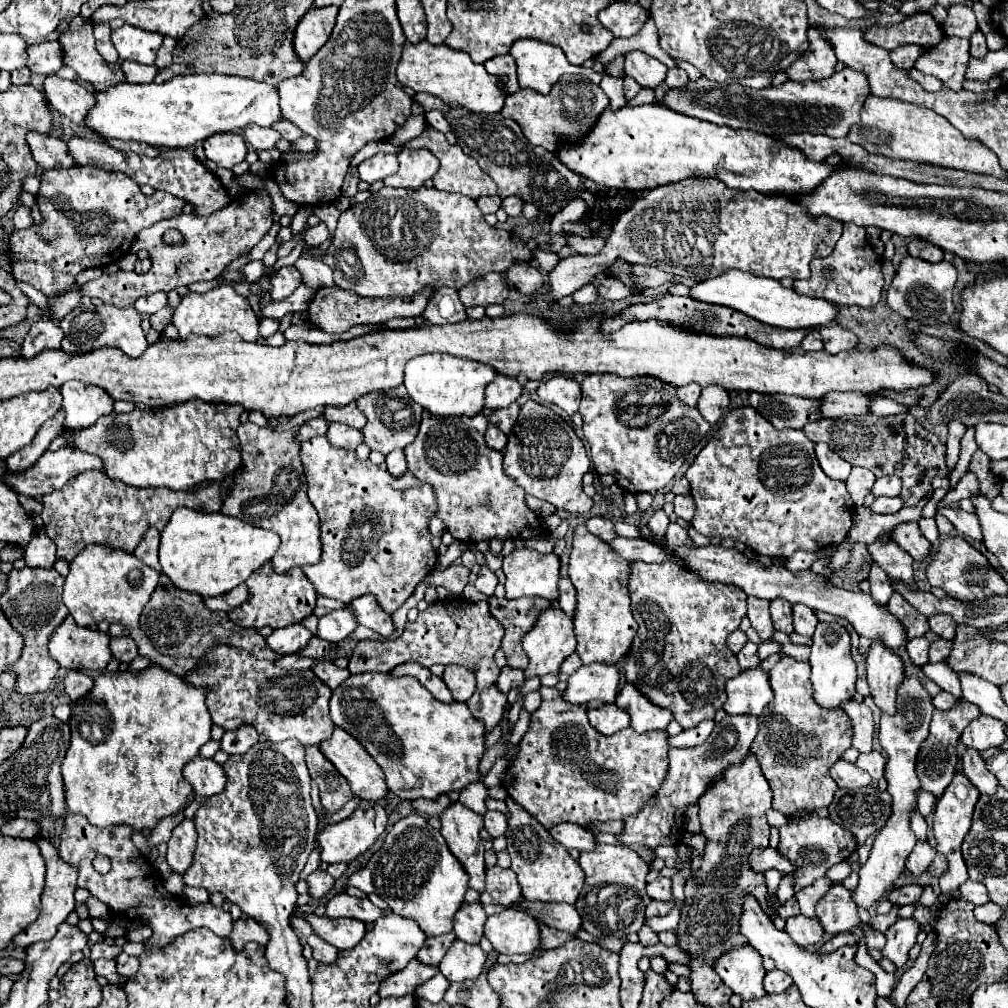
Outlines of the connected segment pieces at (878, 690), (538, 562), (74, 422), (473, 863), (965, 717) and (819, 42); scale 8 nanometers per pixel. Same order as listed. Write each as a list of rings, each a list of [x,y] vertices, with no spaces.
[[[874,641],[870,647],[870,653],[866,657],[868,661],[868,685],[870,685],[870,697],[886,715],[896,715],[896,695],[898,685],[904,679],[902,673],[902,661],[890,653],[880,641]]]
[[[516,549],[504,557],[506,597],[544,597],[558,599],[560,557],[556,553],[538,553],[534,549]]]
[[[66,381],[62,385],[62,397],[62,409],[66,411],[64,427],[70,429],[86,429],[102,415],[114,411],[114,399],[104,389],[84,381]]]
[[[460,801],[452,803],[442,815],[442,835],[466,873],[470,875],[470,887],[482,893],[484,885],[484,847],[480,831],[484,827],[482,815],[464,807]]]
[[[958,699],[956,705],[948,711],[942,711],[942,709],[934,711],[934,717],[932,717],[932,723],[930,723],[930,735],[922,743],[922,749],[918,751],[918,757],[916,757],[916,773],[918,773],[918,779],[922,783],[922,789],[930,791],[936,797],[940,797],[944,793],[944,789],[950,785],[950,781],[956,773],[956,763],[958,763],[956,745],[958,745],[960,733],[964,731],[964,727],[972,719],[976,719],[980,715],[982,715],[980,709],[976,705],[970,705],[964,699]]]
[[[814,27],[808,29],[808,43],[810,43],[810,49],[802,57],[798,57],[790,65],[790,69],[786,69],[788,79],[792,81],[824,79],[834,73],[838,59],[832,43]]]

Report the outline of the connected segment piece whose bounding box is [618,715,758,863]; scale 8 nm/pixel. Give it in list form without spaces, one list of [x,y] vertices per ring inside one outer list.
[[[726,715],[722,723],[716,723],[712,735],[708,737],[708,741],[700,747],[694,749],[678,749],[678,747],[670,747],[668,759],[670,759],[670,773],[666,777],[666,785],[662,785],[658,797],[654,797],[654,801],[642,809],[642,813],[638,813],[638,817],[632,817],[630,821],[624,821],[624,833],[618,835],[618,839],[638,851],[638,855],[642,859],[646,859],[648,863],[654,861],[652,855],[652,847],[656,845],[676,845],[682,841],[680,831],[684,831],[682,827],[682,815],[686,811],[686,807],[690,803],[696,803],[698,797],[710,787],[710,783],[714,779],[718,779],[722,775],[722,771],[732,765],[742,761],[742,757],[748,753],[754,737],[758,731],[758,717],[756,715]]]

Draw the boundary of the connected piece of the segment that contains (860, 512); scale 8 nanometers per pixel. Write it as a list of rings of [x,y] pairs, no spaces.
[[[922,503],[922,505],[914,507],[914,509],[904,507],[902,511],[898,511],[894,515],[876,515],[868,507],[856,507],[854,521],[852,521],[852,527],[850,527],[848,535],[846,535],[846,541],[870,545],[872,541],[876,541],[878,533],[890,531],[892,527],[896,527],[898,523],[904,523],[904,521],[918,521],[924,505],[926,503]]]

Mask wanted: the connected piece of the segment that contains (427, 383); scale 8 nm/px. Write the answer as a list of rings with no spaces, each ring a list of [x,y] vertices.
[[[420,355],[406,363],[404,385],[408,395],[428,409],[432,415],[452,417],[452,415],[468,415],[474,417],[480,413],[480,403],[484,401],[484,389],[494,381],[498,373],[490,369],[490,365],[482,365],[470,359],[460,359],[452,355]]]

